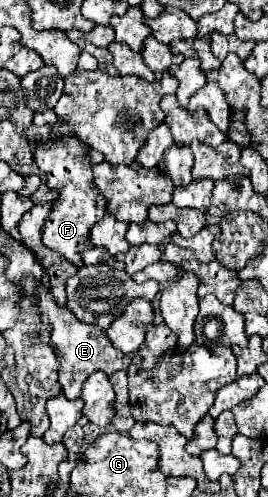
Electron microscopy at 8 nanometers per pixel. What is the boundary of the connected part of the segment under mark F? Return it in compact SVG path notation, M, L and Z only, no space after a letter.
M61 121L53 125L53 131L59 139L53 141L49 147L37 147L35 151L35 163L47 175L47 185L59 191L59 199L53 205L49 219L45 221L43 245L51 251L57 251L77 269L81 269L85 265L81 253L91 247L89 229L105 215L105 199L95 189L91 165L87 161L87 147L77 143L77 137L73 137L73 133L69 133L69 127Z

